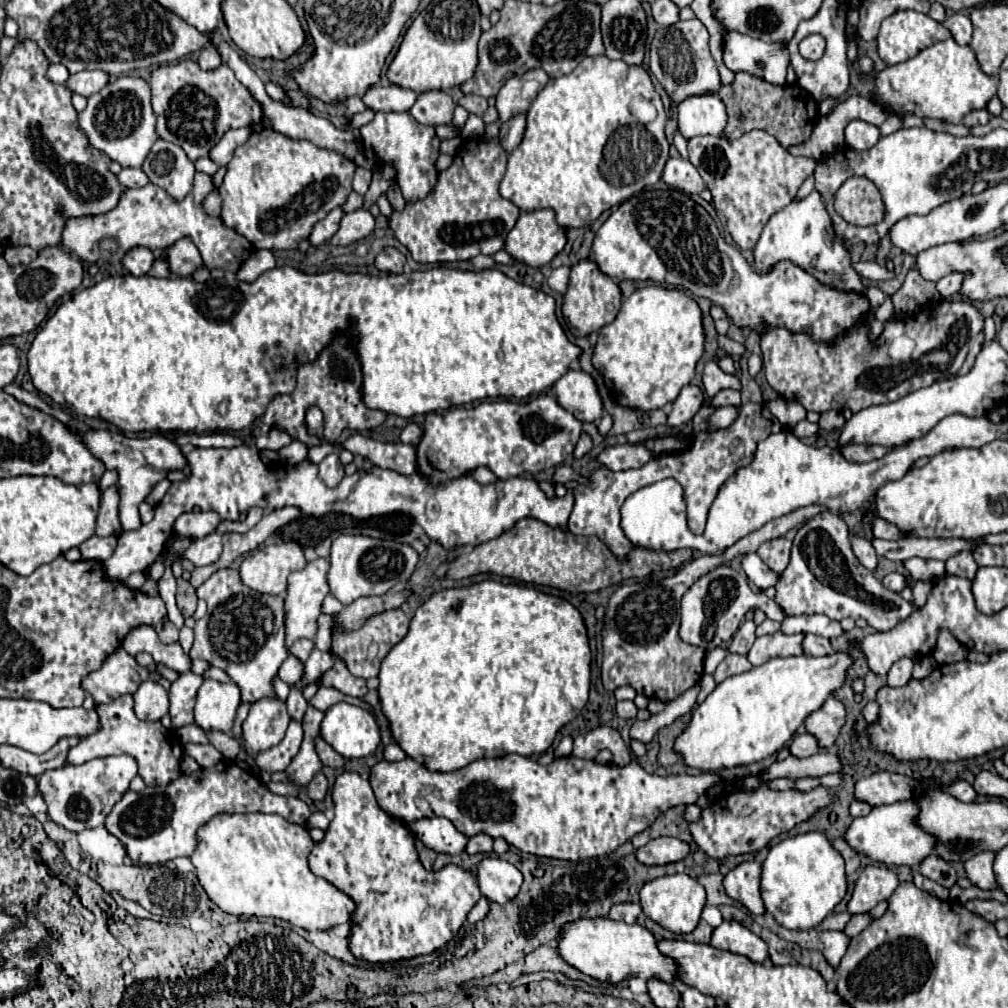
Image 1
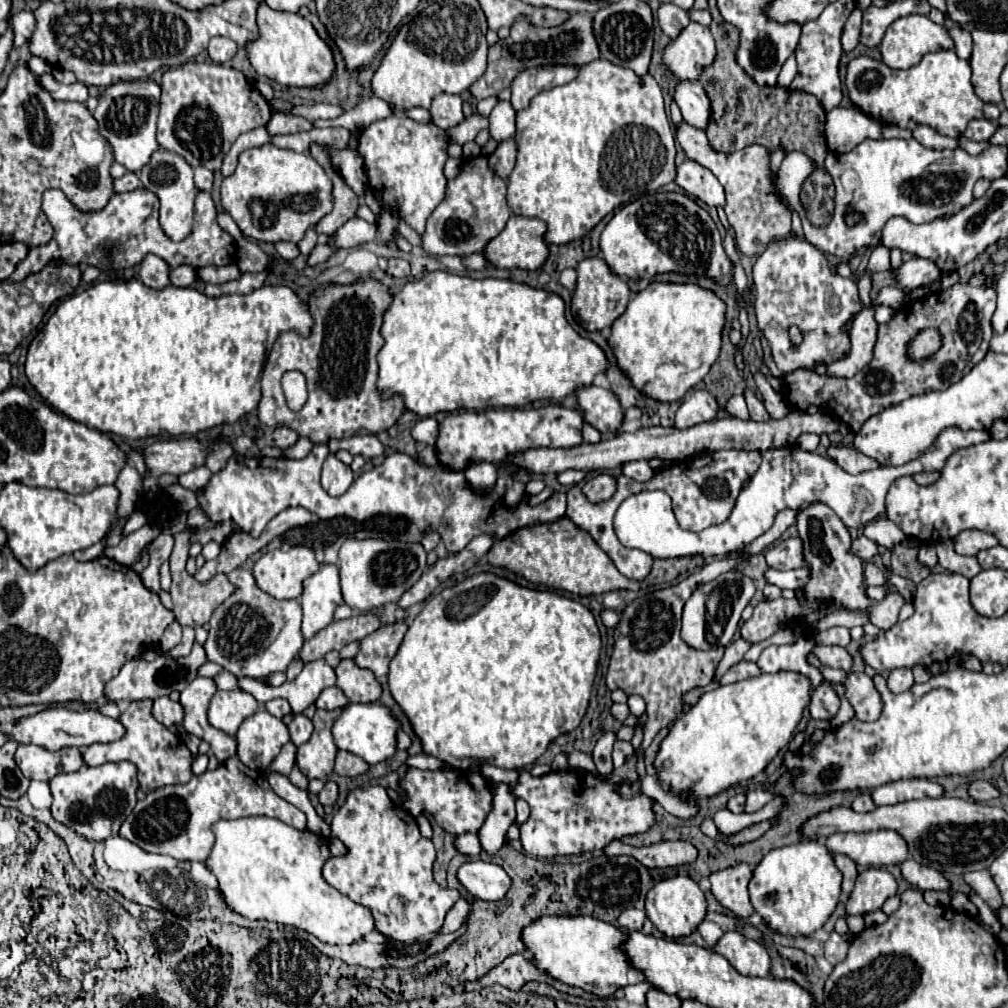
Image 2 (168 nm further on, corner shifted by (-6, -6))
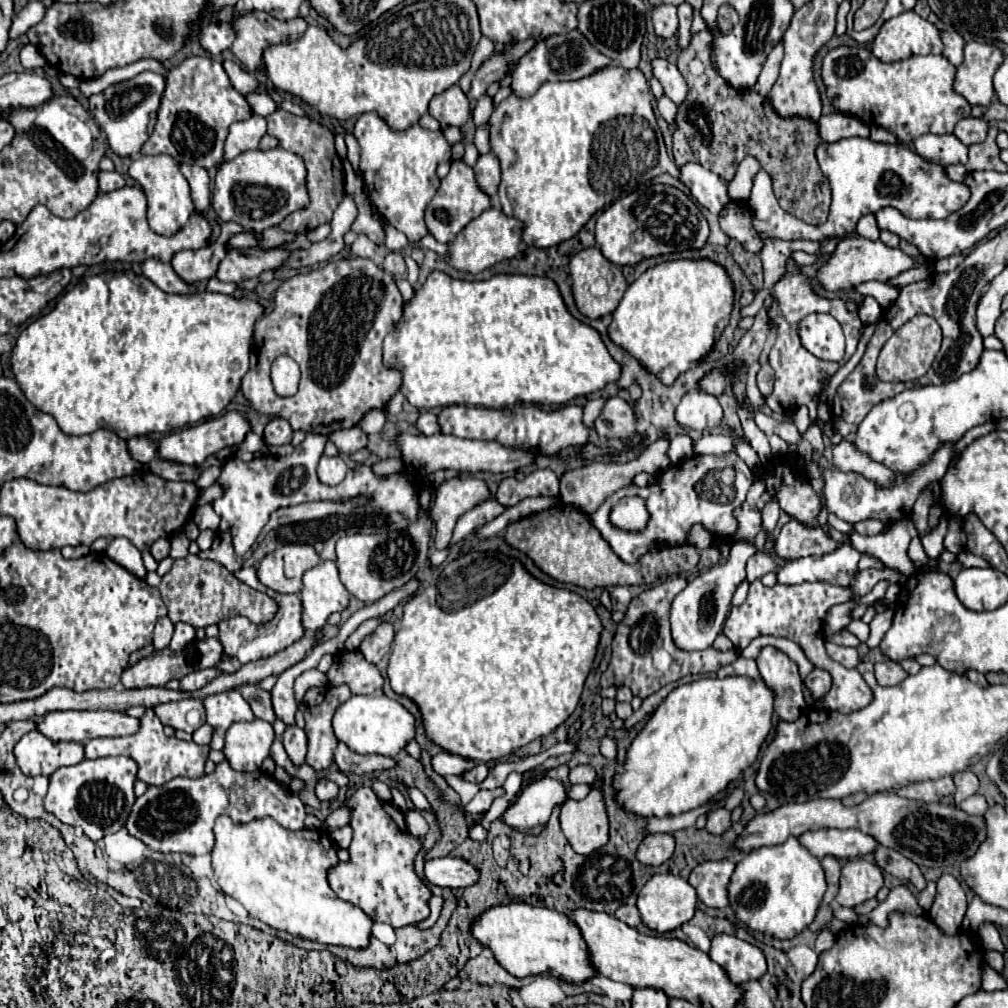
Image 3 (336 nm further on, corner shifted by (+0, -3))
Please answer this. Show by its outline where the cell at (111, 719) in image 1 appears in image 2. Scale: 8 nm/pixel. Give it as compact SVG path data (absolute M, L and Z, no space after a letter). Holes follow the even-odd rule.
M141 699L141 701L131 701L123 707L121 723L125 725L127 733L119 741L113 743L95 743L83 749L83 761L85 765L103 765L111 761L131 761L139 769L139 785L145 793L151 793L163 785L177 785L177 783L187 783L193 777L191 765L195 761L195 755L187 749L187 745L171 731L161 725L153 713L151 713L153 701L151 699Z

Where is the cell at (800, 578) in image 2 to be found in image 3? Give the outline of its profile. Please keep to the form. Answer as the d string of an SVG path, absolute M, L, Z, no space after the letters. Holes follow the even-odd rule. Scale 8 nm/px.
M843 544L831 554L809 556L799 560L789 560L777 572L779 584L801 584L801 582L829 582L839 586L849 586L857 574L857 562L861 552L851 544Z

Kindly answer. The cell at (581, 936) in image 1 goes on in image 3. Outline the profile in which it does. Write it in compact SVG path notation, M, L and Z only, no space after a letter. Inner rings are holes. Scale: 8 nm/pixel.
M523 902L495 906L483 912L479 920L475 920L475 924L471 926L471 934L481 944L491 948L497 962L501 962L501 966L517 978L549 974L561 982L583 984L589 978L597 976L589 946L579 926L571 920L571 916L557 910L535 908Z

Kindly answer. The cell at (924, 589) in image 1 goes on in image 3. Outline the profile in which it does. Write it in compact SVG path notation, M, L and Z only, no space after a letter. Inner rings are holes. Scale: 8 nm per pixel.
M885 610L882 613L876 614L871 623L869 638L866 641L866 644L871 648L876 648L880 641L882 640L885 632L890 628L891 621L893 618L892 610ZM885 615L885 618L884 616Z

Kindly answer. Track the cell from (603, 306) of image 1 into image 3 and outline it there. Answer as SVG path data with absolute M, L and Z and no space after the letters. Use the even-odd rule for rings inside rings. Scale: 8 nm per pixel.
M597 246L577 252L577 254L571 258L569 268L571 268L571 280L573 280L573 282L571 282L571 292L573 292L573 298L575 298L575 304L577 304L579 312L581 312L583 316L591 318L591 320L597 320L597 318L603 318L603 316L613 314L613 310L617 308L617 304L621 302L621 298L623 298L623 294L625 294L625 290L627 290L627 282L625 282L625 278L623 278L623 272L621 272L615 264L611 264L611 262L599 252Z

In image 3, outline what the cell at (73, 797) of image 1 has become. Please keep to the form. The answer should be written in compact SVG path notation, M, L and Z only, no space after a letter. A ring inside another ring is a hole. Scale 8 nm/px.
M107 756L107 758L97 758L97 760L83 760L75 766L59 768L51 774L49 792L45 796L45 810L57 816L63 824L81 826L83 832L91 840L101 840L103 836L121 830L127 816L131 814L131 808L135 802L135 794L133 794L135 772L137 772L137 764L129 756Z

